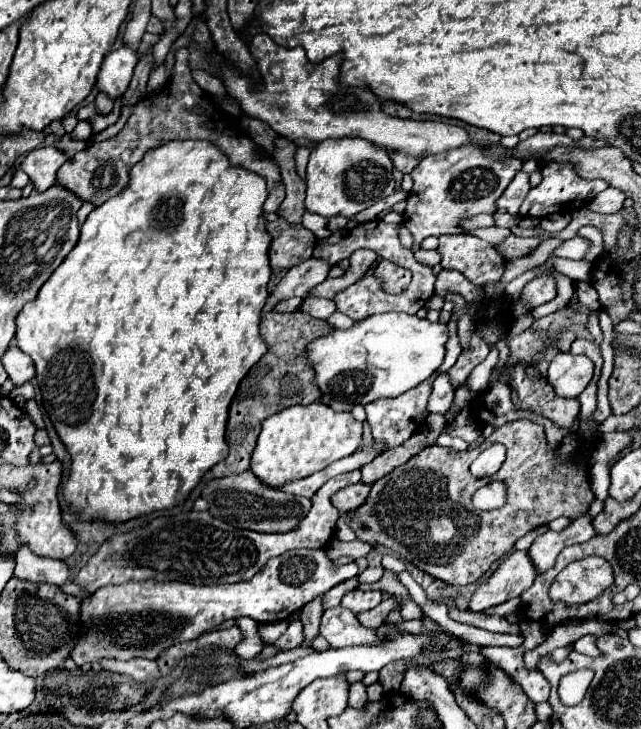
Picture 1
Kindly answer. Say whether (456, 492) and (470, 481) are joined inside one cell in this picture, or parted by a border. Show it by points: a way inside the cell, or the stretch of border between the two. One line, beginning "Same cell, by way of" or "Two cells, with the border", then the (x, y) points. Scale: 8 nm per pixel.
Same cell, by way of (456, 485)

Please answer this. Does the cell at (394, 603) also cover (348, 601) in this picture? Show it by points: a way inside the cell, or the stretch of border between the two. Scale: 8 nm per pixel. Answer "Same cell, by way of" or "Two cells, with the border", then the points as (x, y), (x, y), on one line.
Two cells, with the border (357, 614), (362, 613), (363, 611), (368, 611), (369, 609), (373, 609), (373, 607), (377, 607), (377, 605), (380, 605), (381, 601), (384, 599)

